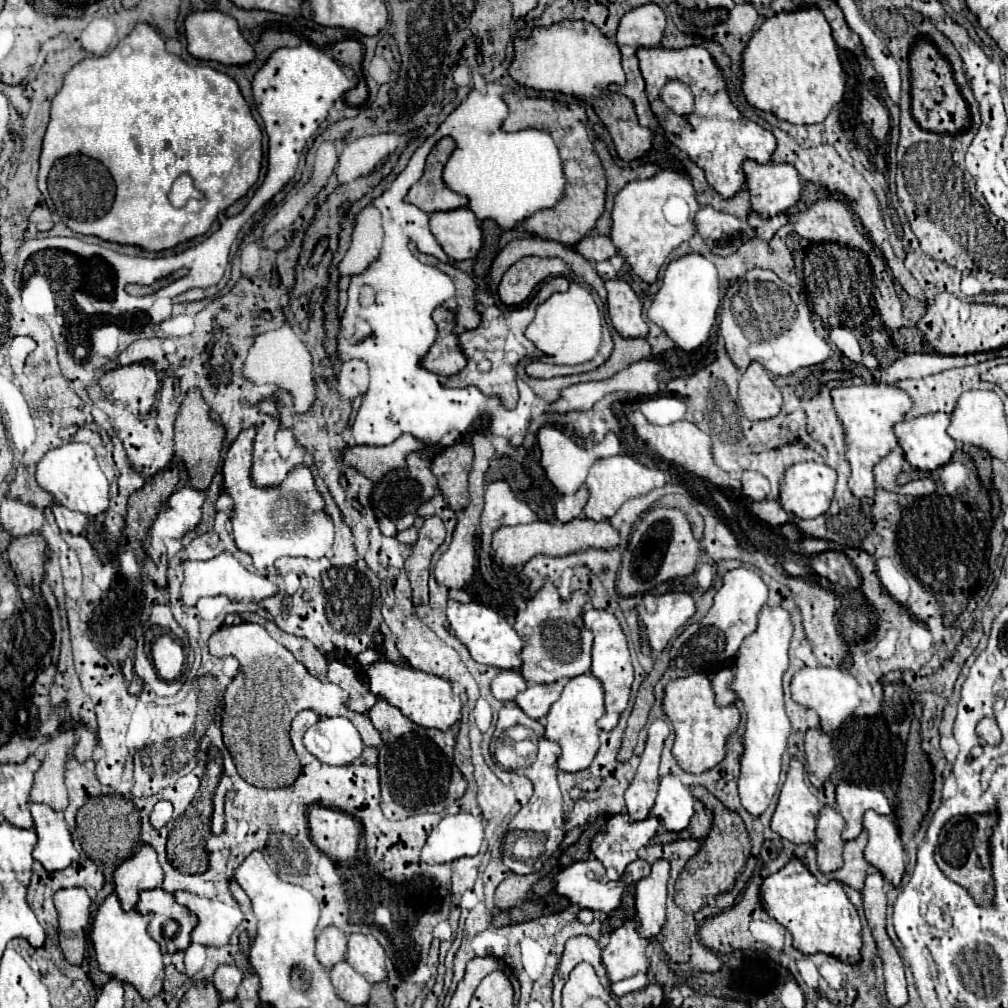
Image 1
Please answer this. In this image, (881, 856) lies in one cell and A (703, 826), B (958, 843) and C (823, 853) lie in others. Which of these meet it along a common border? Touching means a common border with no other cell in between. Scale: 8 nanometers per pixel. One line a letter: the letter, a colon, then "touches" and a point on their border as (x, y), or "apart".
A: apart
B: apart
C: apart

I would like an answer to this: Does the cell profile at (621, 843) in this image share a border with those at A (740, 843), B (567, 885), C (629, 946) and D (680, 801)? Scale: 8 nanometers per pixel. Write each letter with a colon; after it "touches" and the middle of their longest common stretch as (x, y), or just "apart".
A: apart
B: touches (604, 869)
C: apart
D: touches (656, 817)

